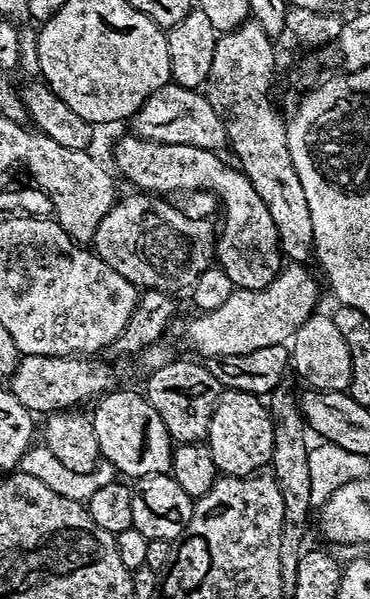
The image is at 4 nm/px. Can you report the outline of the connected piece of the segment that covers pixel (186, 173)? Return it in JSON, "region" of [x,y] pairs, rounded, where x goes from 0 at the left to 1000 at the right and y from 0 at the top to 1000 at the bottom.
{"region":[[[341,227],[316,237],[316,284],[314,289],[362,304],[368,316],[427,327],[468,327],[457,324],[489,324],[497,317],[578,317],[597,329],[608,342],[608,419],[595,419],[592,444],[608,449],[608,457],[632,472],[632,479],[654,484],[697,484],[732,467],[746,464],[765,449],[765,422],[751,409],[751,394],[743,369],[732,356],[722,354],[722,342],[703,332],[700,322],[689,321],[678,301],[638,275],[616,277],[595,255],[519,245],[508,240],[441,240],[400,237],[392,232],[362,227]]]}

